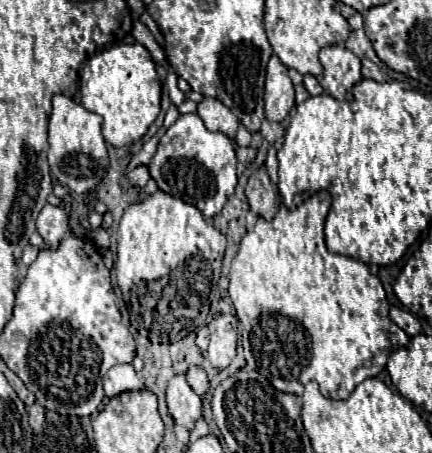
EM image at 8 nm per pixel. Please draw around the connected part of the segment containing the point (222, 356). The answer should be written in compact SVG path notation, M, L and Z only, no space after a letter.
M217 315L209 323L211 341L207 355L217 369L223 369L235 357L237 347L237 319L233 315Z

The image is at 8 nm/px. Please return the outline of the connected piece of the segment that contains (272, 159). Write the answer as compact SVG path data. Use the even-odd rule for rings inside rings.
M271 146L268 150L265 166L267 167L267 172L271 181L277 184L278 183L277 150L273 146Z

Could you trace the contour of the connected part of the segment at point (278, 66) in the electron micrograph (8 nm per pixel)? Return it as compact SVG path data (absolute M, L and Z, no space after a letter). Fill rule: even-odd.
M271 55L267 63L265 79L265 117L267 121L283 121L295 105L293 83L287 75L287 67L277 55Z

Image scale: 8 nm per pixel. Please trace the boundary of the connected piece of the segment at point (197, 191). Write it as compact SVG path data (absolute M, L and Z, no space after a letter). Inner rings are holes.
M197 113L177 117L159 139L157 151L147 167L157 189L177 199L183 197L185 203L193 203L205 219L213 219L223 209L237 185L235 143L225 133L209 131Z

